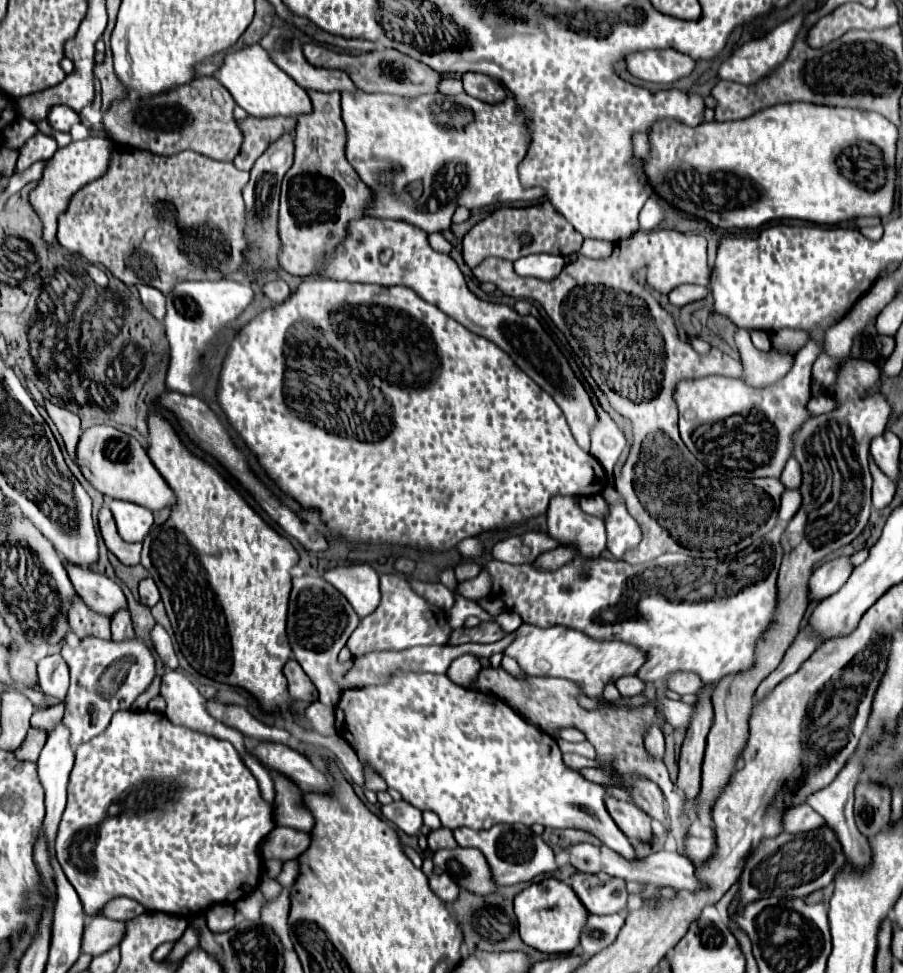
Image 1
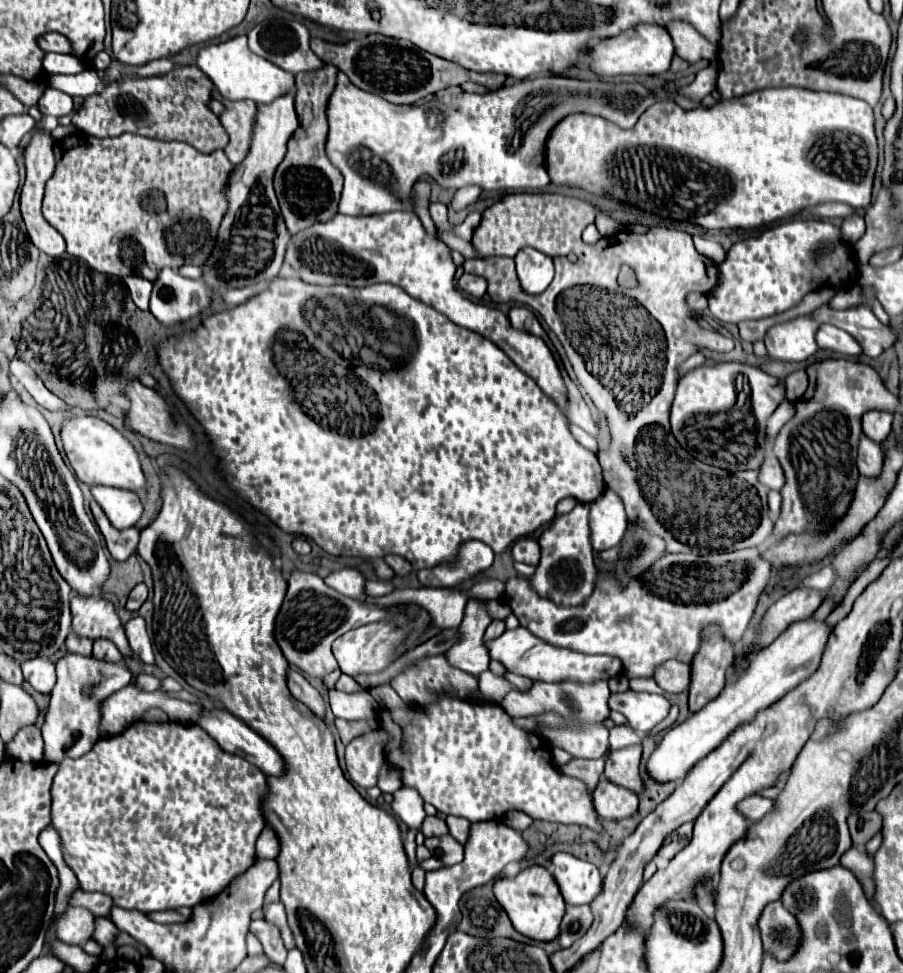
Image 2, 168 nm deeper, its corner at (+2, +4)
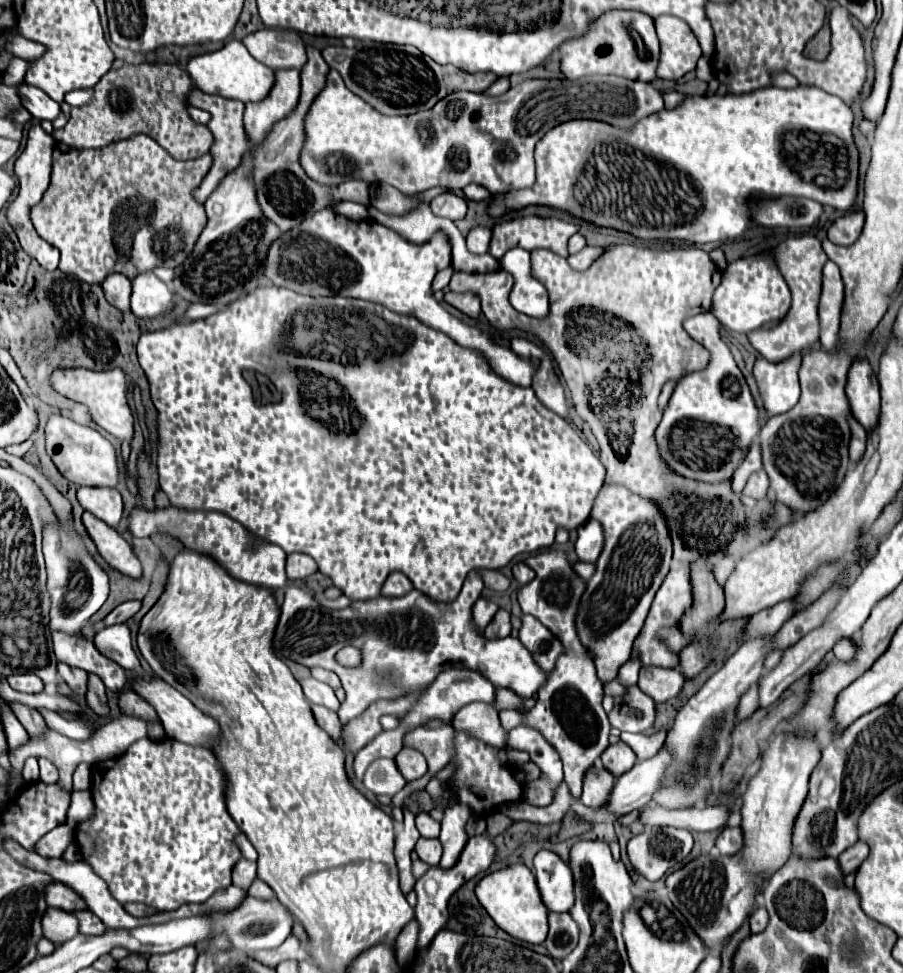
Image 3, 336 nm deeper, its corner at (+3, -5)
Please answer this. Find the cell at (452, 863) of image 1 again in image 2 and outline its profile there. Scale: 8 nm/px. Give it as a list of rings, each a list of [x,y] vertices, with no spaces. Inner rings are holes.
[[[451,835],[443,837],[429,837],[425,839],[425,847],[431,851],[433,857],[437,857],[445,867],[451,867],[455,863],[463,861],[463,845],[453,839]]]

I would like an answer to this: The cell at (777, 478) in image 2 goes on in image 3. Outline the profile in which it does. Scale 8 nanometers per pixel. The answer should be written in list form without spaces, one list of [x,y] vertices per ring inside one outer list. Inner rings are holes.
[[[758,470],[758,472],[750,474],[750,478],[748,478],[748,482],[746,482],[746,486],[744,486],[742,494],[744,494],[744,496],[750,496],[750,498],[756,498],[756,500],[760,500],[760,498],[764,498],[764,496],[766,496],[766,488],[768,488],[766,472]]]

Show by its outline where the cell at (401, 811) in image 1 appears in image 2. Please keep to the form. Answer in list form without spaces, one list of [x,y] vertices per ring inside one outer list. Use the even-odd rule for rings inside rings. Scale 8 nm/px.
[[[401,787],[399,791],[393,793],[393,803],[391,811],[409,827],[409,829],[421,829],[423,819],[427,817],[423,811],[423,799],[419,799],[417,791],[409,791]]]

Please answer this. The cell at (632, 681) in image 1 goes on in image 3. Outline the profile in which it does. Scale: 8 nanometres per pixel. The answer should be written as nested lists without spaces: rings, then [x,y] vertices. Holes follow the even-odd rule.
[[[642,666],[638,674],[638,688],[654,702],[666,702],[674,698],[684,684],[684,676],[678,668]]]

